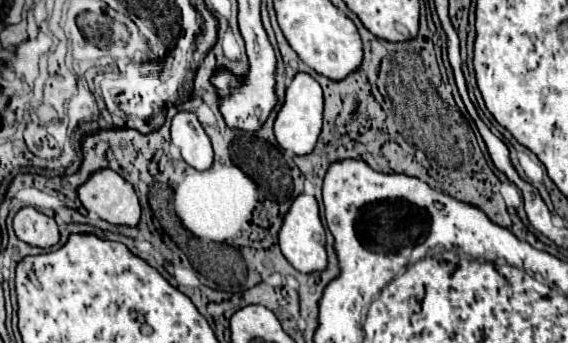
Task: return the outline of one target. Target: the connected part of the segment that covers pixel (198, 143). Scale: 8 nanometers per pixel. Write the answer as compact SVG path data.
M178 111L170 125L170 141L182 151L184 161L204 171L212 165L212 145L194 111Z

